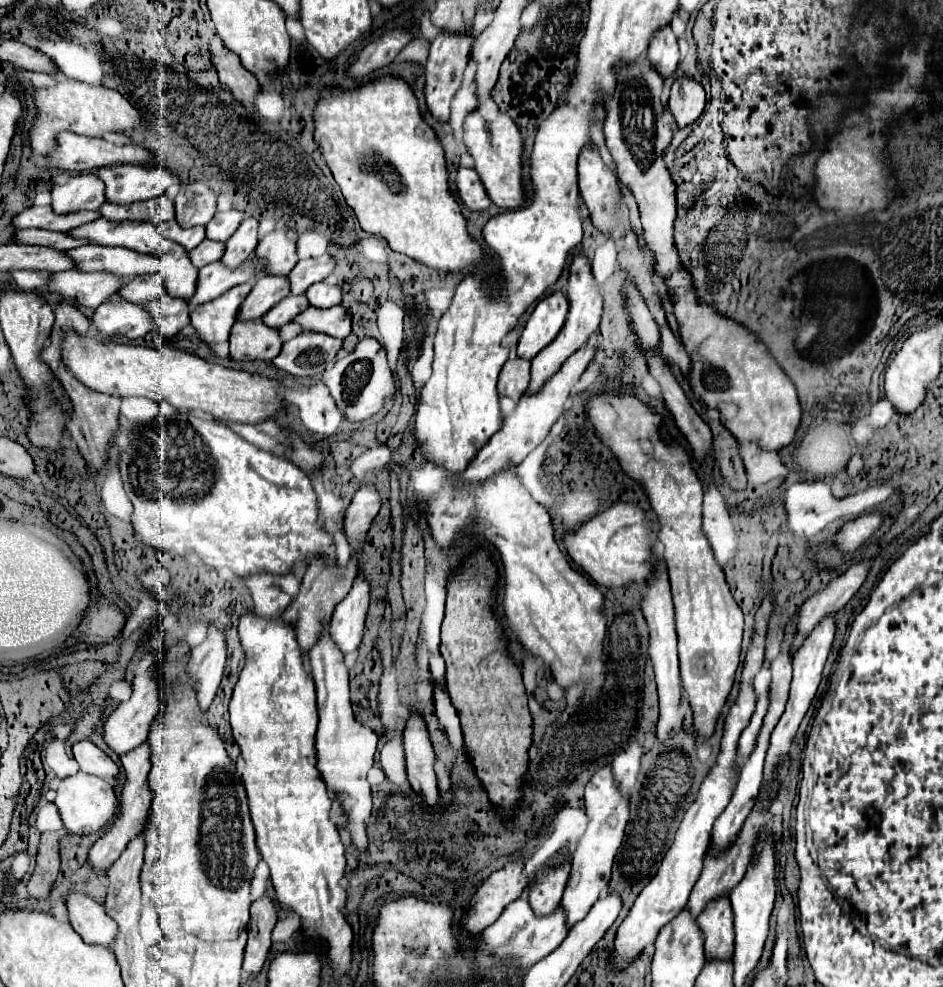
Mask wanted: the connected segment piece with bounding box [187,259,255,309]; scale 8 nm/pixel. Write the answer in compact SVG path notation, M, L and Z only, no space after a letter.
M249 259L241 265L241 269L235 269L235 271L225 269L225 265L221 265L219 261L205 265L203 269L199 269L195 293L187 299L189 307L193 309L197 305L203 305L203 303L219 297L221 293L225 293L233 285L253 281L255 275L253 275L253 269L251 267L253 265L249 265Z

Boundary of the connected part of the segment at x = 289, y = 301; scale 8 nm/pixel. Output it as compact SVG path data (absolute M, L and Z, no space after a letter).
M289 295L283 301L279 301L269 313L265 313L265 317L261 321L271 329L281 329L285 323L293 321L307 307L309 307L309 303L305 301L305 295L301 295L301 297Z

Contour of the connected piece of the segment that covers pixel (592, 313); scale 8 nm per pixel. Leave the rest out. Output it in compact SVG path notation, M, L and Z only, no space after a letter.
M577 253L573 257L573 263L571 263L571 277L569 277L569 285L567 285L567 301L569 301L569 313L567 313L565 325L561 327L557 337L545 349L541 349L541 353L531 361L531 381L529 381L529 387L527 387L527 393L531 393L531 395L537 393L553 377L553 373L557 373L561 369L561 365L567 361L569 355L573 355L573 351L579 351L587 343L591 333L601 323L601 309L603 309L601 293L595 289L589 261L581 253Z

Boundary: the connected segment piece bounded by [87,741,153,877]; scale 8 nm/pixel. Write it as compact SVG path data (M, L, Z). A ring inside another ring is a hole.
M149 741L141 743L139 747L135 747L133 751L127 751L121 755L121 765L123 771L127 775L125 787L123 787L123 795L121 795L121 813L117 813L117 821L113 821L113 825L105 831L103 837L99 837L95 841L95 845L89 851L89 871L97 877L107 875L109 867L113 865L113 861L119 859L119 853L127 847L127 843L141 831L143 821L151 809L151 799L153 799L153 791L149 787L149 769L151 769L151 745Z

